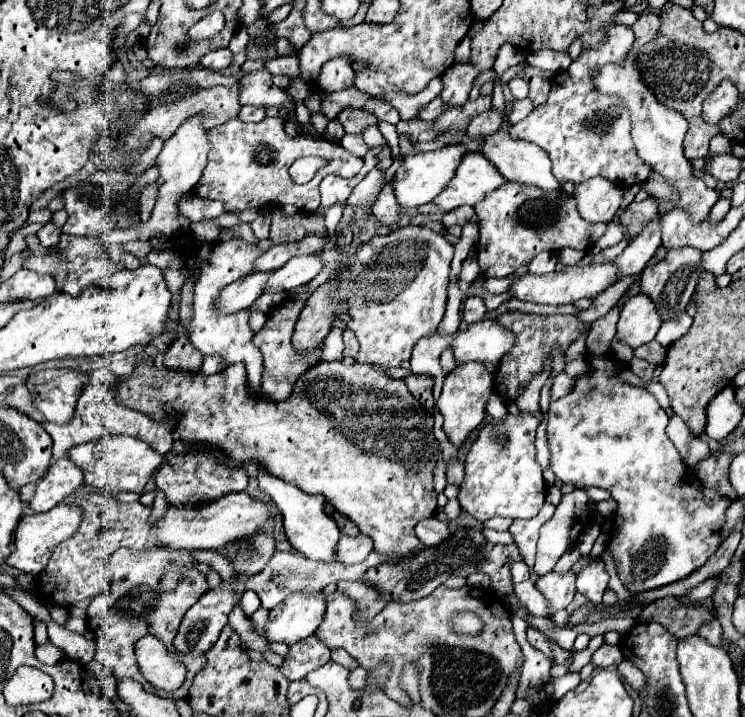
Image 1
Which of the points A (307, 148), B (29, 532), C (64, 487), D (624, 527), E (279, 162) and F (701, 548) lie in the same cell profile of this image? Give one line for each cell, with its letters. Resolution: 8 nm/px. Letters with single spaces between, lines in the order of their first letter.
A E
B
C
D F

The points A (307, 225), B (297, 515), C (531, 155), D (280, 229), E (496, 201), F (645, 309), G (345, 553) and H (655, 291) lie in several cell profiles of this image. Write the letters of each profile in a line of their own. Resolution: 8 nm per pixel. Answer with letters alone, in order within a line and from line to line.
A D
B
C
E
F
G
H

